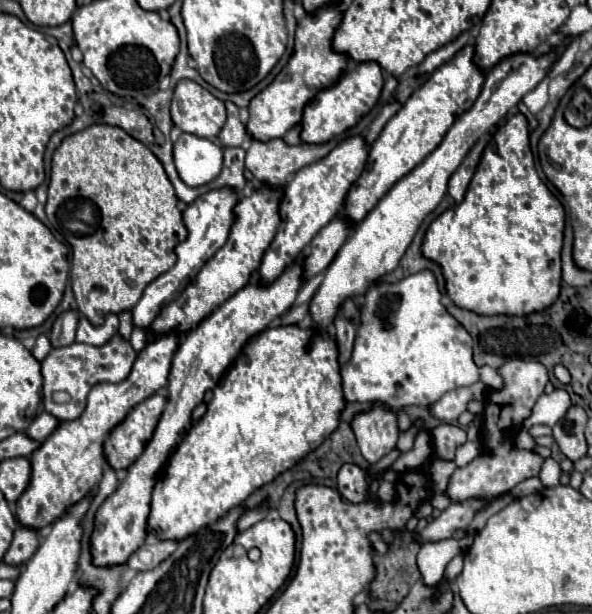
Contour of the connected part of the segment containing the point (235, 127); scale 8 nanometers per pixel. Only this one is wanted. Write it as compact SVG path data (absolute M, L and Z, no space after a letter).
M227 101L225 105L227 105L227 123L217 137L223 147L239 147L249 137L249 133L239 121L239 107L235 107L235 103L231 101Z

